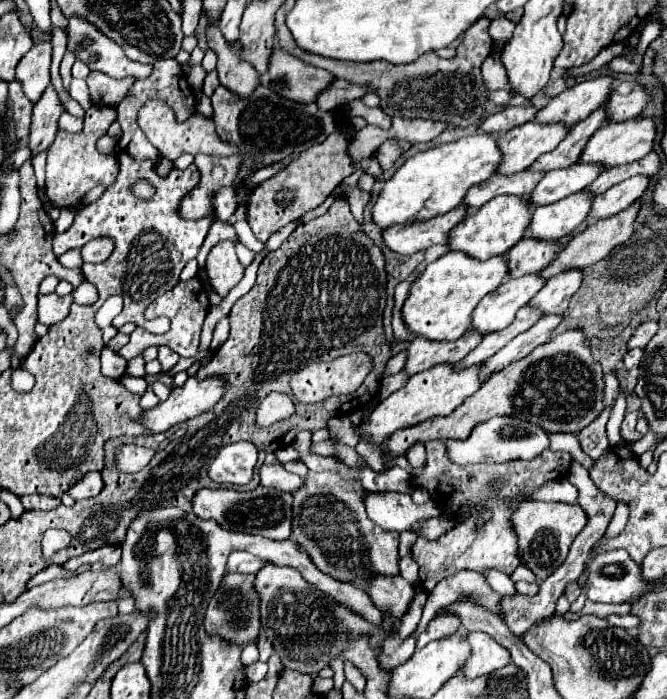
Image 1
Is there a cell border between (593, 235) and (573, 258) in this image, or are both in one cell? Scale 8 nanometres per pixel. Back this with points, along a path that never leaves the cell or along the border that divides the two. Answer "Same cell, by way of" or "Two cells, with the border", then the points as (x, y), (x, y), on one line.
Same cell, by way of (579, 245)

